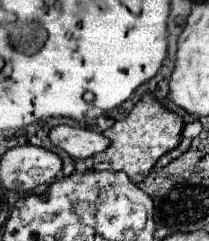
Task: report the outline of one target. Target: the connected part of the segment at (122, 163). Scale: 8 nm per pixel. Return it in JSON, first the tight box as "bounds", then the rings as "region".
{"bounds":[93,93,183,183],"region":[[[145,93],[123,121],[117,121],[111,129],[105,131],[105,137],[111,139],[111,145],[93,157],[93,169],[125,171],[133,183],[141,183],[149,175],[157,159],[179,145],[183,127],[183,117],[165,109],[153,93]]]}

